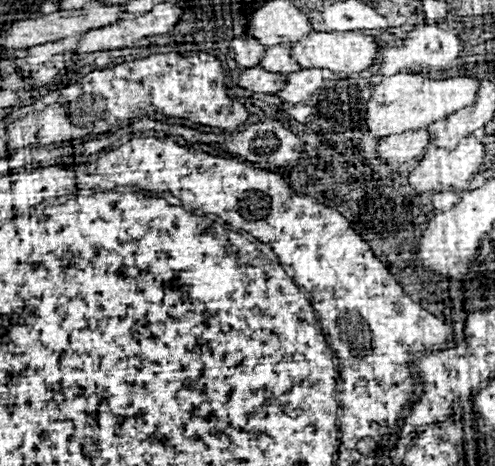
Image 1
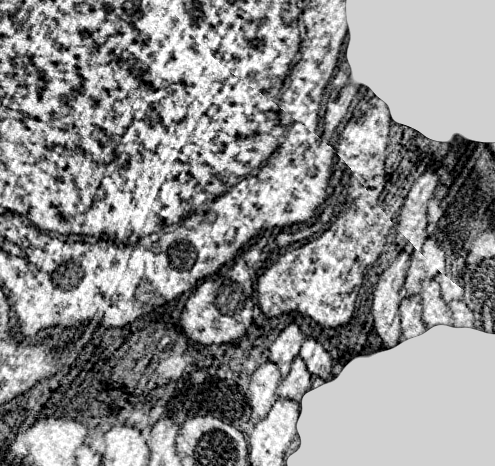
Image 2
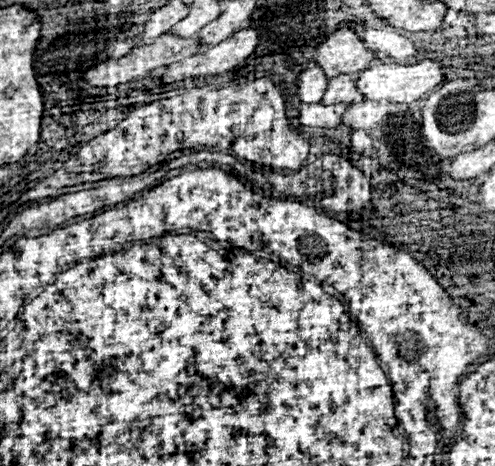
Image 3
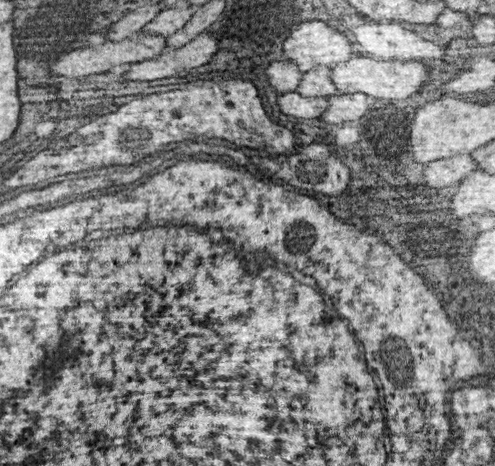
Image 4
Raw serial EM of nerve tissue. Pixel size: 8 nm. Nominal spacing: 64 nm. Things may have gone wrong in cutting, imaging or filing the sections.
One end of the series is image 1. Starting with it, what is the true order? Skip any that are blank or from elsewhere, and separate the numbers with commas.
1, 4, 3, 2

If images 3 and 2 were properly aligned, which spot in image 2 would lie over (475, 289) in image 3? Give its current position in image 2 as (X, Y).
(61, 362)

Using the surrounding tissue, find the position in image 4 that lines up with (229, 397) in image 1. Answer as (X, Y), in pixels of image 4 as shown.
(277, 429)

